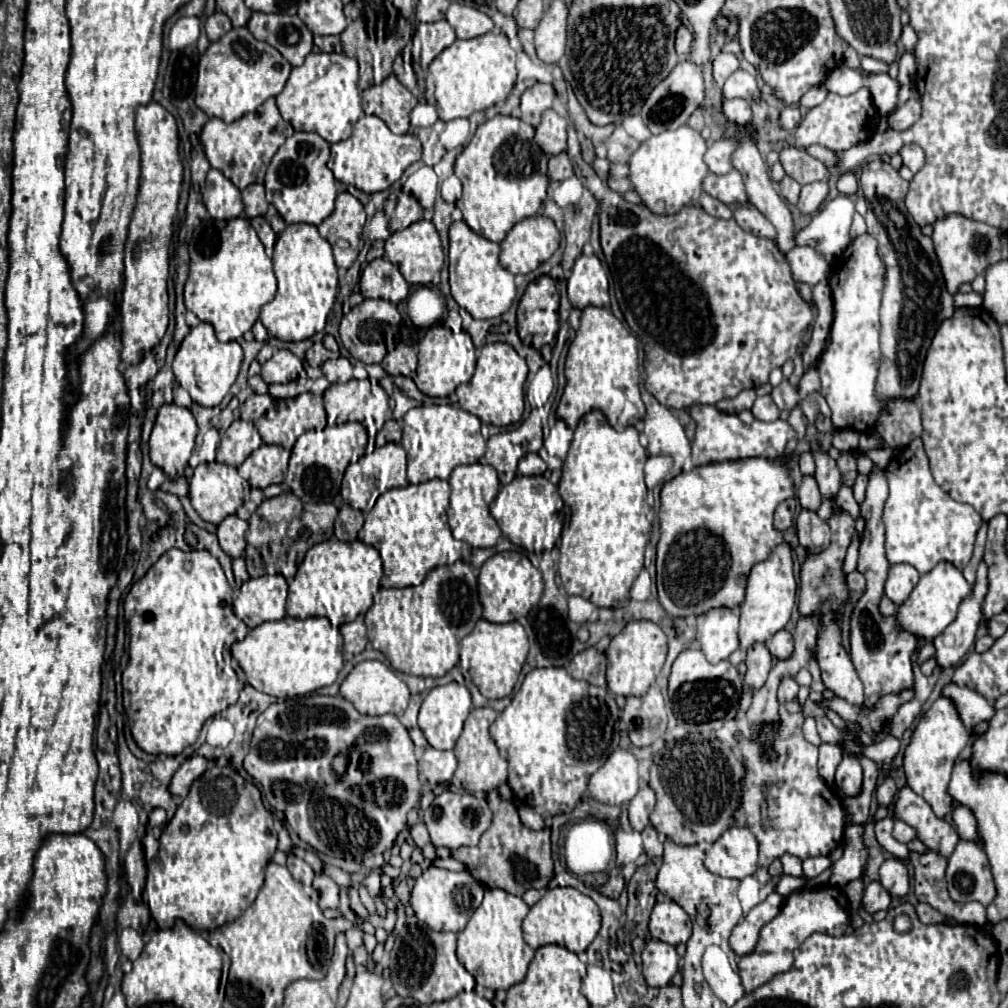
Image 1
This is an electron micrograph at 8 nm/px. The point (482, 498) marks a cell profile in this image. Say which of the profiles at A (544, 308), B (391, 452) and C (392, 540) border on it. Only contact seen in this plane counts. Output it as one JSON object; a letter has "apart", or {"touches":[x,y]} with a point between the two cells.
{"A":"apart","B":"apart","C":{"touches":[447,518]}}

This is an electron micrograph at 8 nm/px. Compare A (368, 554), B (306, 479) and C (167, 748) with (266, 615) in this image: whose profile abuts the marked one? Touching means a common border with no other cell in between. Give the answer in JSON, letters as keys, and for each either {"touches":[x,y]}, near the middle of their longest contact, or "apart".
{"A":{"touches":[287,598]},"B":"apart","C":{"touches":[237,615]}}

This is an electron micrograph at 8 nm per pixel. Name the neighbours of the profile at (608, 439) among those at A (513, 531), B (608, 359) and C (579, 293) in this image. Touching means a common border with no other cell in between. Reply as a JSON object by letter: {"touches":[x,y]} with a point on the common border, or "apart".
{"A":{"touches":[565,521]},"B":{"touches":[602,414]},"C":"apart"}

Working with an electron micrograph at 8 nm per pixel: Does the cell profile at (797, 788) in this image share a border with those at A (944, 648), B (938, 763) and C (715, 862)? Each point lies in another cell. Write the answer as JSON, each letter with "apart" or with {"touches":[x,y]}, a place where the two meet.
{"A":"apart","B":"apart","C":{"touches":[755,839]}}

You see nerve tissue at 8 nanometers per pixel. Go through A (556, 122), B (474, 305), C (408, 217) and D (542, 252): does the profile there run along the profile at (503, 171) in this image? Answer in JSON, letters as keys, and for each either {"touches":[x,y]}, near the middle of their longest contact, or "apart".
{"A":{"touches":[541,148]},"B":{"touches":[479,234]},"C":"apart","D":{"touches":[519,221]}}

